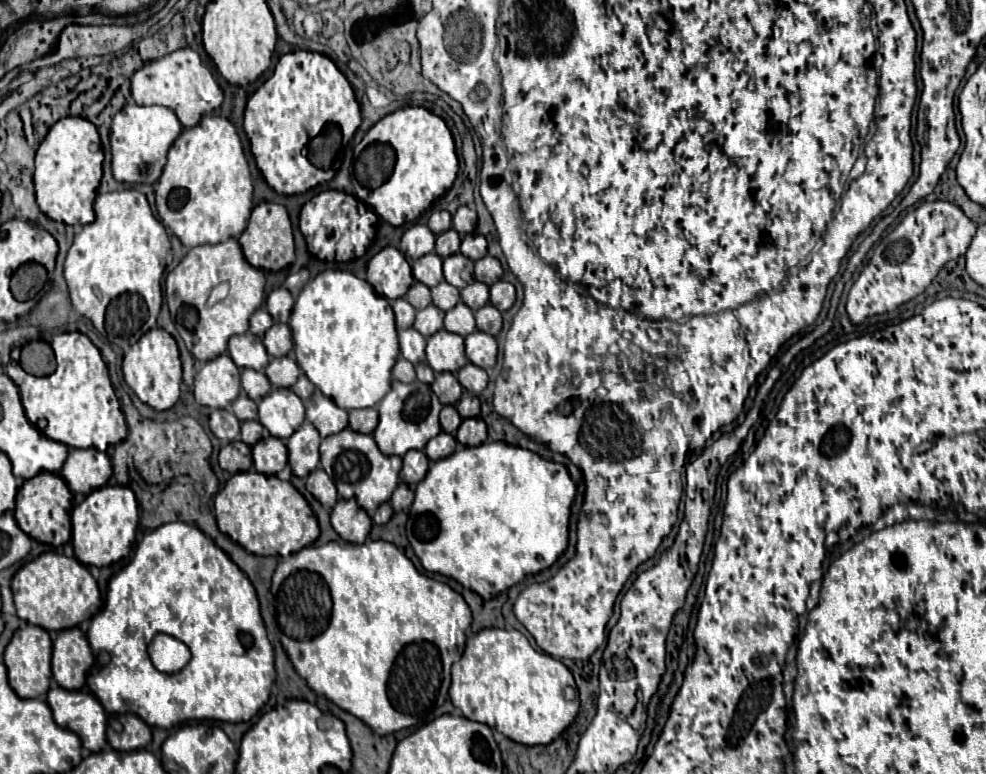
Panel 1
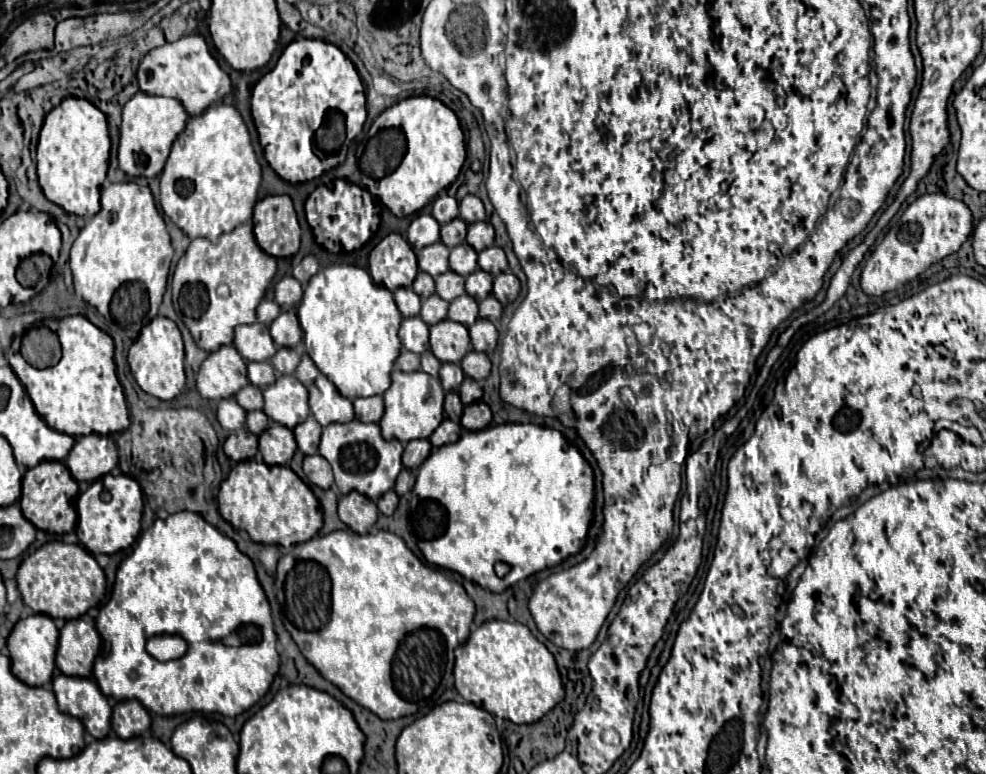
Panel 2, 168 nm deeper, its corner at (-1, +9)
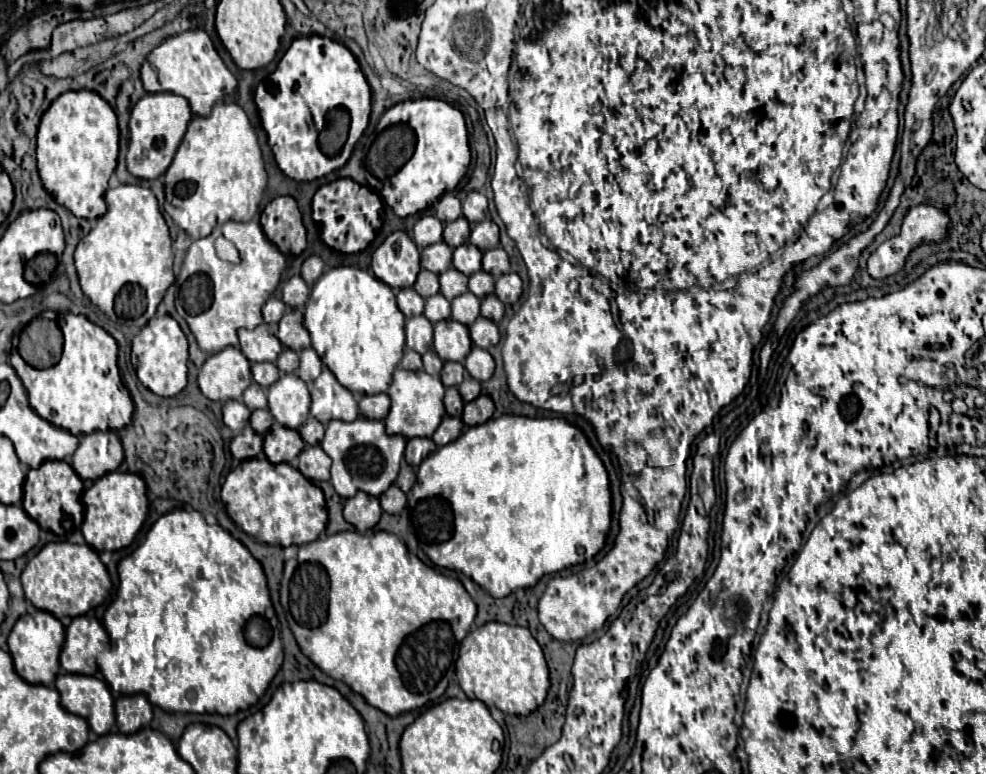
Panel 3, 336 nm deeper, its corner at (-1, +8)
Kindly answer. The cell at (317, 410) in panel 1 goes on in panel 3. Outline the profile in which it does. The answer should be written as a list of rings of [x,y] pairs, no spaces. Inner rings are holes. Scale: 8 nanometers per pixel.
[[[323,368],[321,376],[315,382],[311,382],[311,398],[311,414],[323,426],[331,420],[353,422],[355,418],[359,418],[353,394],[347,388],[343,388],[327,368]]]

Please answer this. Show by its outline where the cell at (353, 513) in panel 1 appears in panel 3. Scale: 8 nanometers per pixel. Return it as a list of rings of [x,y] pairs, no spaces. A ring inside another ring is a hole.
[[[355,494],[353,498],[349,498],[345,502],[343,508],[343,516],[349,524],[353,524],[359,532],[367,532],[371,530],[379,518],[381,518],[381,506],[377,498],[371,498],[369,494]]]

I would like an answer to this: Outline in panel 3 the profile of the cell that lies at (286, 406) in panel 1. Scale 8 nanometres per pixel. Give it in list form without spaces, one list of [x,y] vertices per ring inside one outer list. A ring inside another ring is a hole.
[[[283,374],[275,384],[269,386],[267,402],[269,412],[279,424],[297,430],[299,424],[303,424],[309,416],[311,396],[307,384],[297,374]]]

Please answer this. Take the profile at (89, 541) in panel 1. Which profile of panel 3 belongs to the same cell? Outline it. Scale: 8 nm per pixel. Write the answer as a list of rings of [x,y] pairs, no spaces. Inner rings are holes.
[[[111,472],[99,478],[89,490],[83,494],[85,518],[81,524],[83,536],[87,544],[97,550],[119,550],[133,542],[135,534],[145,522],[147,516],[147,486],[139,474],[131,472]]]

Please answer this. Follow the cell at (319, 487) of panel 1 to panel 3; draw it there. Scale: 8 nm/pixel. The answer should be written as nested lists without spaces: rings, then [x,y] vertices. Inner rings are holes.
[[[305,446],[303,452],[299,454],[299,472],[315,482],[329,480],[329,468],[331,468],[331,458],[323,454],[321,446]]]

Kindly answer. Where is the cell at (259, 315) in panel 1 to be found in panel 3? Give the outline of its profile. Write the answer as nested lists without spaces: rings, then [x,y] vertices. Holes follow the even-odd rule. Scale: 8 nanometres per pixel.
[[[269,298],[267,304],[263,306],[263,320],[267,324],[277,324],[281,320],[283,312],[285,312],[285,304],[277,298]]]

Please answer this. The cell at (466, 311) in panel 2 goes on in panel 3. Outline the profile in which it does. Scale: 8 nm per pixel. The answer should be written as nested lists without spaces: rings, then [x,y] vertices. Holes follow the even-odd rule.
[[[467,292],[457,296],[455,300],[451,300],[451,318],[469,326],[477,320],[479,316],[479,298],[475,298],[475,294]]]

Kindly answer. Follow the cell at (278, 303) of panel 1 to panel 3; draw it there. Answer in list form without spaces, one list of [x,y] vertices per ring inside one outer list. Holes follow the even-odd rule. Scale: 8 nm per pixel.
[[[293,276],[283,284],[283,302],[289,308],[303,308],[307,302],[307,296],[309,296],[309,290],[301,276]]]

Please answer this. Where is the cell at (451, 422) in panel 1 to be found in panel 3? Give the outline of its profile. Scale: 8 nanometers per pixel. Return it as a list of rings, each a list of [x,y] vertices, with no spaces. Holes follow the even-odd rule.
[[[455,386],[447,388],[447,392],[445,392],[445,410],[447,410],[447,414],[455,416],[455,418],[461,418],[463,406],[465,406],[465,402],[463,402],[459,390]]]

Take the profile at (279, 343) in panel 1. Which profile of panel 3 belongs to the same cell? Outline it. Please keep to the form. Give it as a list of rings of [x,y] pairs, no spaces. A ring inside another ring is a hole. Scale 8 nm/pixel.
[[[289,310],[281,322],[277,324],[277,338],[285,348],[291,348],[295,352],[301,352],[303,348],[311,346],[309,332],[303,324],[303,312],[301,310]]]

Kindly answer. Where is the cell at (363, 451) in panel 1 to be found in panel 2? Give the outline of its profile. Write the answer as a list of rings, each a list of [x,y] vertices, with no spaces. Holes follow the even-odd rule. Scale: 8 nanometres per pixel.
[[[353,419],[349,423],[331,423],[323,429],[319,453],[329,461],[335,477],[337,489],[347,495],[351,491],[359,491],[373,501],[377,501],[383,493],[395,487],[395,479],[401,471],[401,453],[403,445],[395,439],[385,441],[381,437],[379,423],[363,423]]]

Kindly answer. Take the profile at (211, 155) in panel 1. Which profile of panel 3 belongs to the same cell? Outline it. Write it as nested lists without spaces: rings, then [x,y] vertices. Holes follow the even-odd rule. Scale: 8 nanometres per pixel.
[[[217,102],[209,116],[193,116],[187,126],[187,134],[165,172],[165,204],[163,210],[173,218],[173,222],[183,228],[193,240],[205,238],[213,232],[215,226],[225,224],[229,220],[247,222],[251,220],[267,186],[267,172],[263,166],[263,156],[257,144],[257,136],[249,124],[247,114],[239,104]]]

